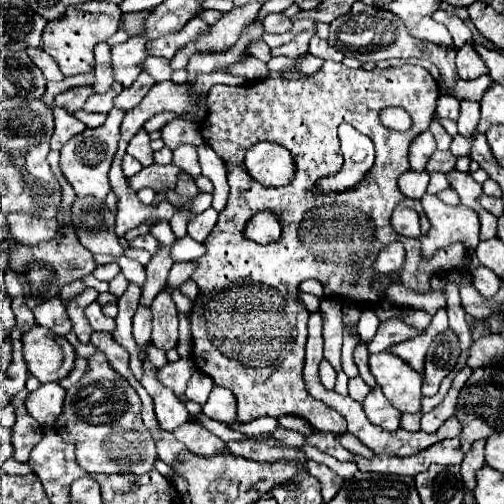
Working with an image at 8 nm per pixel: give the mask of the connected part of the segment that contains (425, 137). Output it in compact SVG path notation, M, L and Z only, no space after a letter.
M429 131L421 133L409 147L409 163L411 163L411 171L415 173L423 173L425 171L425 165L431 157L431 153L435 151L435 139Z

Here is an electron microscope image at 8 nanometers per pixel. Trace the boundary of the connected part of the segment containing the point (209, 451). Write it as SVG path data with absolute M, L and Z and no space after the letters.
M187 421L181 427L175 429L175 437L191 451L191 453L199 453L199 455L215 455L219 449L225 447L225 443L211 435L205 427Z

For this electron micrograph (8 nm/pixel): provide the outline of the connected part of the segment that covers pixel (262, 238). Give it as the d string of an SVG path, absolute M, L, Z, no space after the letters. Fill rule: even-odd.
M269 211L257 213L255 217L249 219L249 223L245 227L245 237L253 239L255 243L269 245L281 237L281 225L273 213L269 213Z

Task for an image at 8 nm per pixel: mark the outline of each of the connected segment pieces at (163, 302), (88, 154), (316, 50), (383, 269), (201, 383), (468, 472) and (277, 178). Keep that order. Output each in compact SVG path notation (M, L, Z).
M161 291L155 297L155 301L151 305L151 313L153 313L153 335L151 335L153 345L163 351L177 347L179 317L177 317L175 303L167 291Z
M111 109L107 115L107 121L97 127L97 129L85 129L79 137L73 137L69 143L63 145L61 149L61 171L65 175L65 179L71 183L71 187L75 189L77 197L95 197L99 201L103 201L109 193L109 167L111 167L111 159L117 151L117 141L119 141L119 125L123 119L123 111L121 109Z
M313 37L313 39L311 39L311 43L309 43L309 53L311 53L313 57L319 57L319 59L331 59L331 61L341 61L341 59L343 59L343 53L341 53L341 51L329 47L327 41L323 41L323 39L319 39L319 37Z
M395 241L379 253L375 269L379 275L391 275L391 273L399 271L399 267L403 265L403 259L405 259L405 249L399 241Z
M195 371L195 373L191 375L191 379L187 381L187 391L185 391L185 395L187 395L187 399L203 405L203 403L207 401L207 397L209 397L211 389L213 389L211 377L207 377L205 373Z
M475 441L475 445L471 447L471 451L465 455L465 459L461 463L463 485L465 485L465 491L469 491L469 493L475 489L475 471L485 465L483 447L485 447L485 441Z
M255 143L245 155L247 173L265 187L283 187L295 177L291 151L275 143Z

